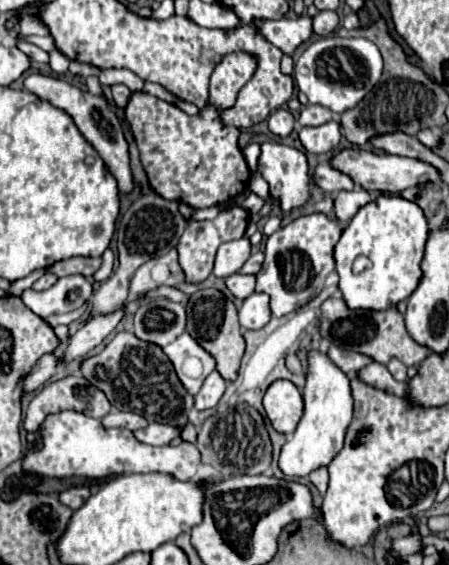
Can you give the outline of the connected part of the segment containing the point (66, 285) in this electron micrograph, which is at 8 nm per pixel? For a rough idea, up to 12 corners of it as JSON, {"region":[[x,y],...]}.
{"region":[[80,274],[58,278],[42,292],[20,298],[34,314],[78,310],[94,288]]}

